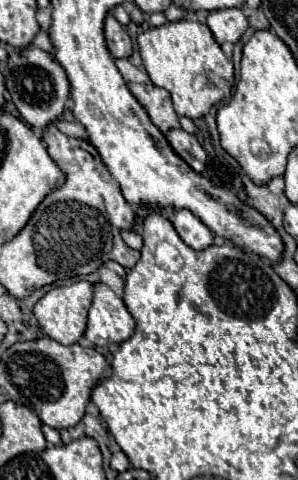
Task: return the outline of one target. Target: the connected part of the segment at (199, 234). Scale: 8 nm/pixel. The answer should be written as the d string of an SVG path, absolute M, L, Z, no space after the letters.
M179 210L175 214L173 226L181 240L193 250L205 250L207 246L213 244L213 232L189 210Z

